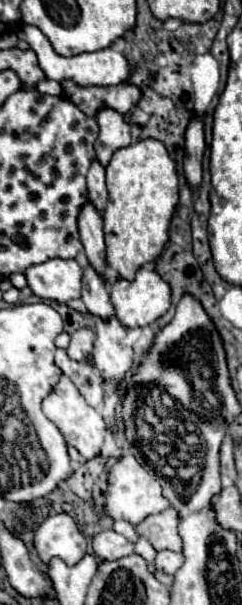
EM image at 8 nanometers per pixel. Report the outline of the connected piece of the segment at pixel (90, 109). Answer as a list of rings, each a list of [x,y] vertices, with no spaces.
[[[62,81],[62,87],[66,99],[70,99],[90,117],[100,107],[112,107],[122,115],[128,115],[130,107],[140,99],[140,89],[126,81],[114,87],[76,87],[72,81]]]

